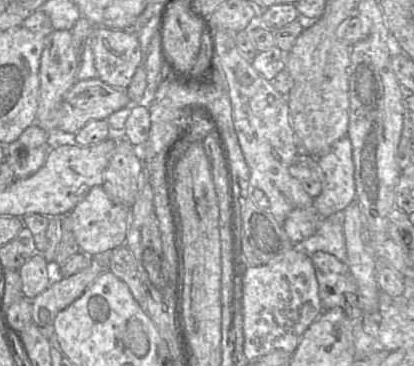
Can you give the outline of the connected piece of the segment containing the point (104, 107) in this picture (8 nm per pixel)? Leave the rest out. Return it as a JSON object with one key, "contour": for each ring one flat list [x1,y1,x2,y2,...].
{"contour":[[99,78,77,80,59,104,58,130,75,134,88,122,107,120,114,112,131,105,127,91,124,89,116,89]]}

